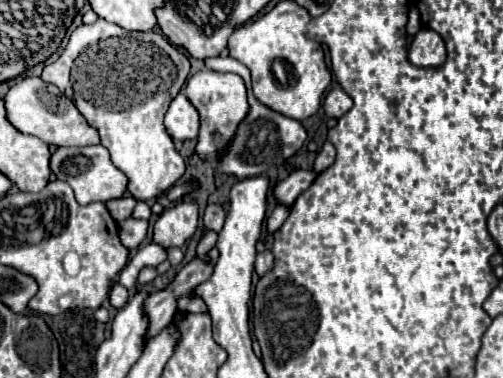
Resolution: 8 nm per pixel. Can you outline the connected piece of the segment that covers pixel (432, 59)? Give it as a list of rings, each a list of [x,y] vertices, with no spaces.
[[[422,28],[410,48],[408,48],[408,60],[416,66],[442,66],[446,60],[446,46],[442,42],[442,36],[434,32],[432,28]]]

